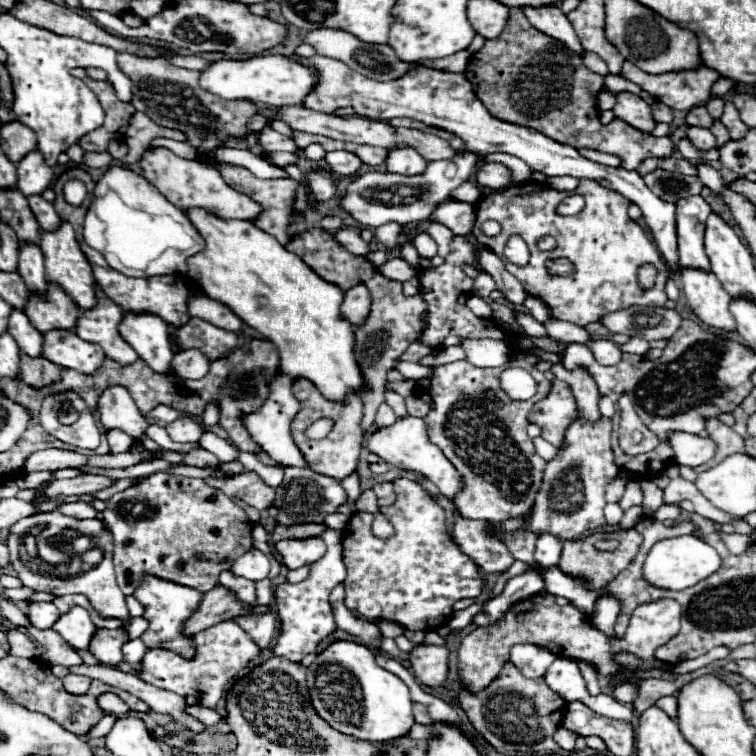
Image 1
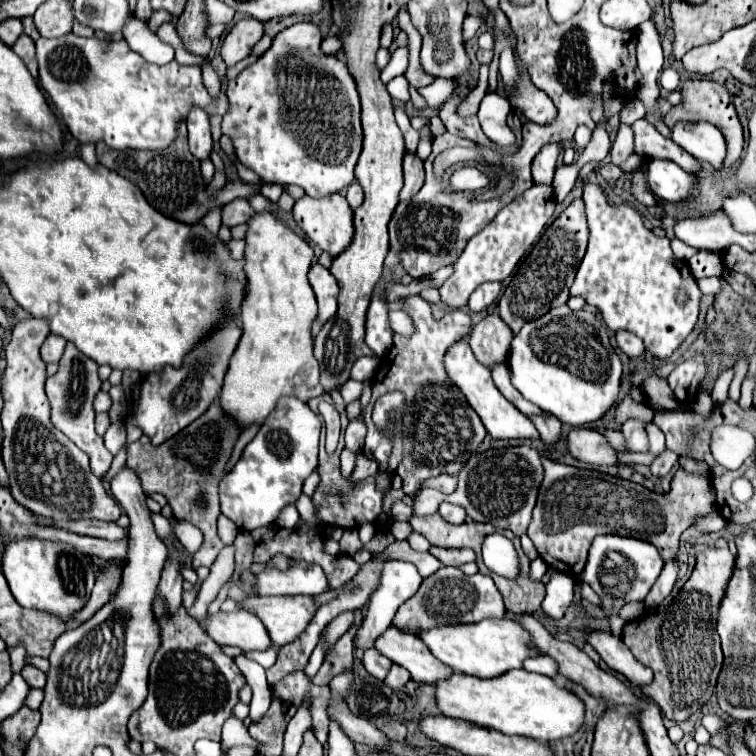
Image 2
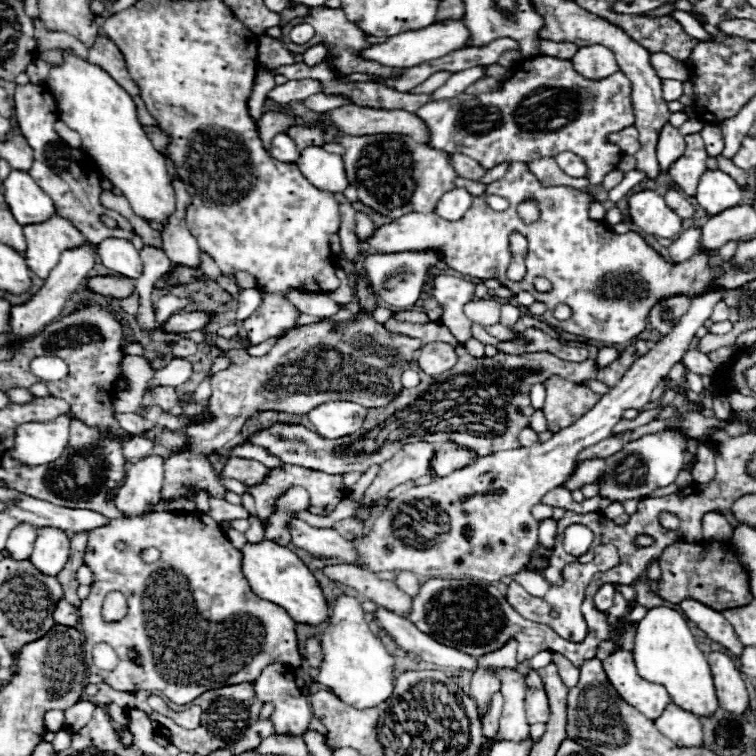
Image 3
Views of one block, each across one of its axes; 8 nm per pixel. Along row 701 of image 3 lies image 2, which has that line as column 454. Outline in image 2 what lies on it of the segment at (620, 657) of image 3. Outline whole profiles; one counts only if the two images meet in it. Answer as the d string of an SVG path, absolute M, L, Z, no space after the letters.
M486 618L476 624L456 624L456 626L438 626L430 630L422 630L416 634L428 650L444 664L448 664L454 672L478 676L478 678L494 678L512 668L522 668L522 662L534 656L530 650L530 636L518 626L512 618Z

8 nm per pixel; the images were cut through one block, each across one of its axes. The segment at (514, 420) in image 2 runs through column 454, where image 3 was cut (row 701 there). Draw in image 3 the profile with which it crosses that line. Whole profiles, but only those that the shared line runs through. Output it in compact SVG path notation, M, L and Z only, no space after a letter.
M336 598L320 644L324 650L324 662L320 666L320 674L312 678L314 682L328 686L340 700L354 708L372 708L390 698L394 690L394 656L368 628L366 612L362 610L358 598Z

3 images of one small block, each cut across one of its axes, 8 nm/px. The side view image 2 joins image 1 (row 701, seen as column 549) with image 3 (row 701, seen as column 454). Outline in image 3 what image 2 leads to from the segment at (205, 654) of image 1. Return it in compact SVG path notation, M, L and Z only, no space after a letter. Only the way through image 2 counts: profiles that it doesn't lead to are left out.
M268 664L262 674L252 682L256 698L264 704L272 702L274 712L270 716L274 734L298 736L304 732L304 724L310 724L310 702L296 686L294 672L286 664Z

